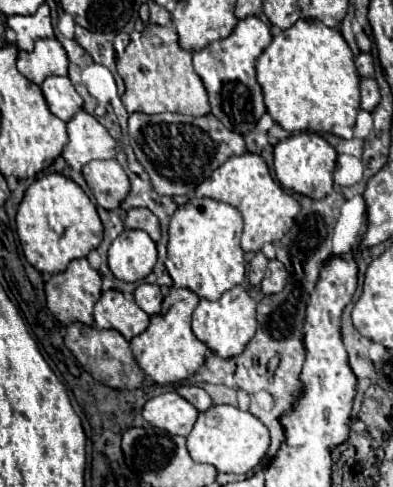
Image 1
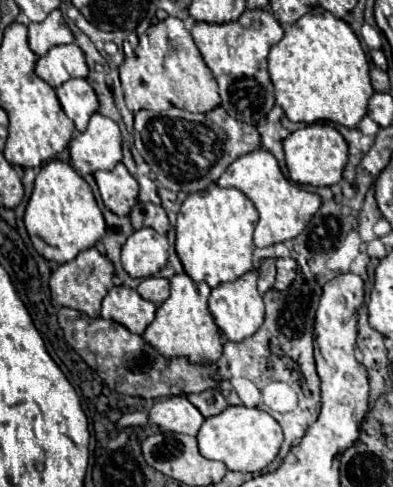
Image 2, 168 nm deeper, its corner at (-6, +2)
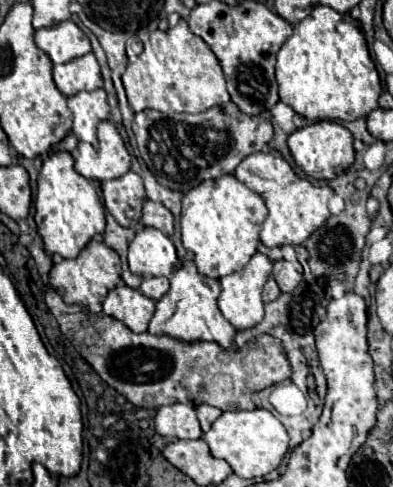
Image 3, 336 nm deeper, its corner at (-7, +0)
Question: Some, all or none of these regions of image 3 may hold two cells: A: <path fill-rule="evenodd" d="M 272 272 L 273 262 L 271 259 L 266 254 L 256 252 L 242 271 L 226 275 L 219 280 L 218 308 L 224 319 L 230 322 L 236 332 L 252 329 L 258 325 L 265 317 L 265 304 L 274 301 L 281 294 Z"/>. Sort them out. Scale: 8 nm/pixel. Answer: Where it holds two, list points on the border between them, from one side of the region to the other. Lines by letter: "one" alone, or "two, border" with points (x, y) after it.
A: two, border (271, 274), (265, 281), (261, 292), (264, 304)

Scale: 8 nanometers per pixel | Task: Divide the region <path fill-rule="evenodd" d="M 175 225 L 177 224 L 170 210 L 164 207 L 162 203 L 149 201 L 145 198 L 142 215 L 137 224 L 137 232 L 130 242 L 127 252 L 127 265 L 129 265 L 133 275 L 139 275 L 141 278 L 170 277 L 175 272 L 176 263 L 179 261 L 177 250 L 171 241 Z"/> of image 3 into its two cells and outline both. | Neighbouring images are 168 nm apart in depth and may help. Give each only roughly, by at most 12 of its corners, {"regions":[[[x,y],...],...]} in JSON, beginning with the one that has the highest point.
{"regions":[[[145,198],[137,228],[172,236],[177,224],[162,203]],[[137,228],[127,265],[141,278],[170,277],[179,261],[171,236]]]}

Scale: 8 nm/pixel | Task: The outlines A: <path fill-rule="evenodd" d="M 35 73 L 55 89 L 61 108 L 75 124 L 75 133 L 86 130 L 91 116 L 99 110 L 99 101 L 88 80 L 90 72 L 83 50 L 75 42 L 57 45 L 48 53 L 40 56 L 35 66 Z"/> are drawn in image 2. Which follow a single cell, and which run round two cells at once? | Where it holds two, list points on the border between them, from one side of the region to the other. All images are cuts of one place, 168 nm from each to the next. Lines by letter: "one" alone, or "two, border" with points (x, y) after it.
A: two, border (87, 80), (80, 77), (70, 78), (54, 88)

